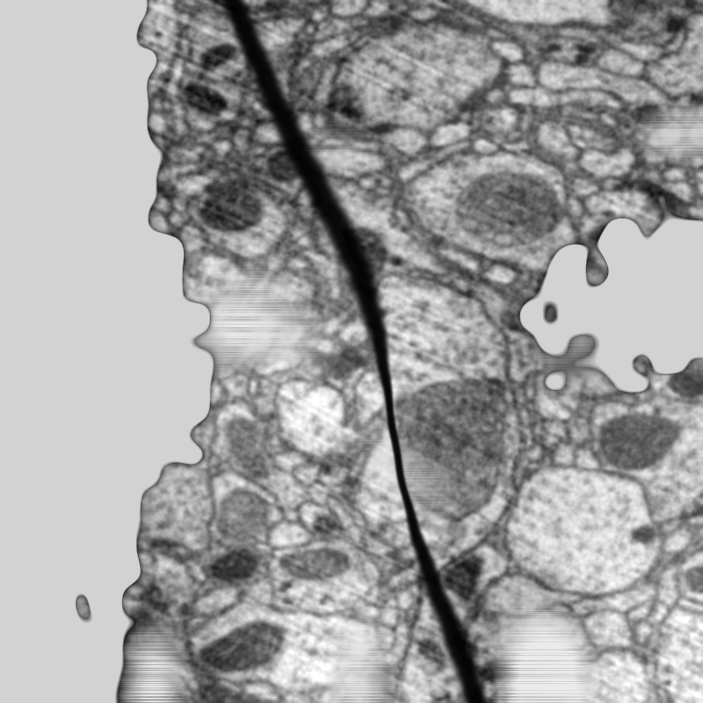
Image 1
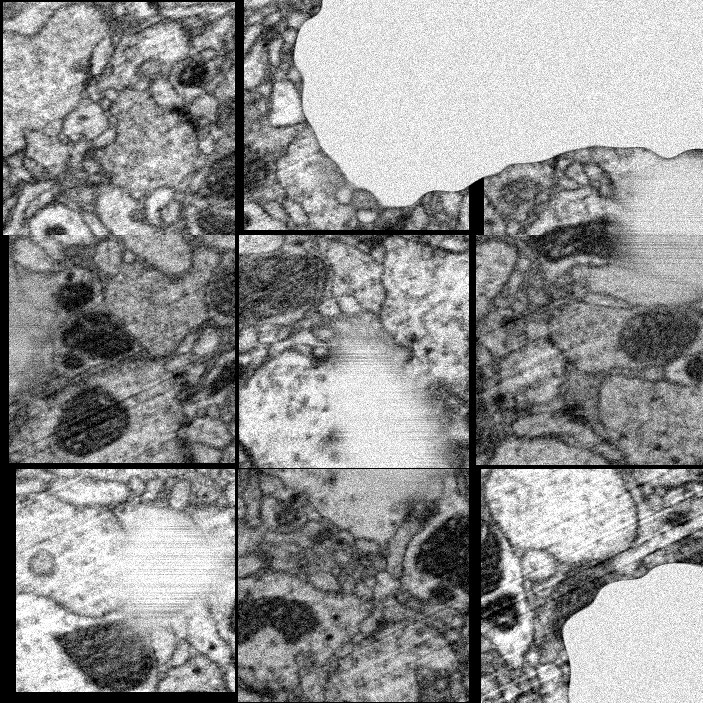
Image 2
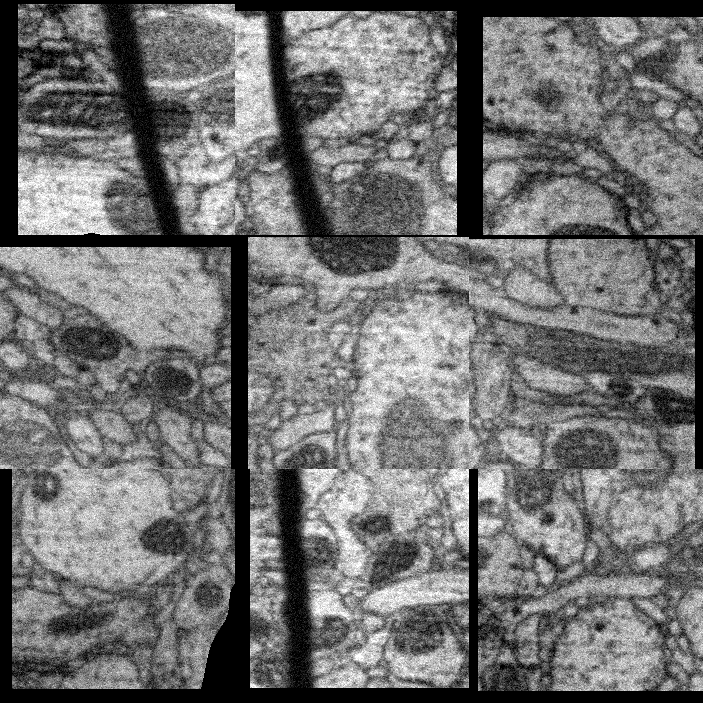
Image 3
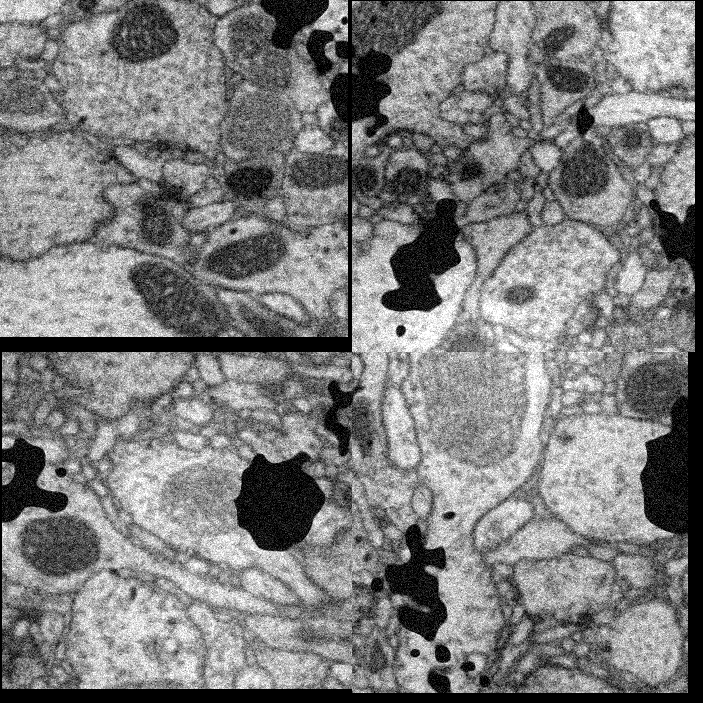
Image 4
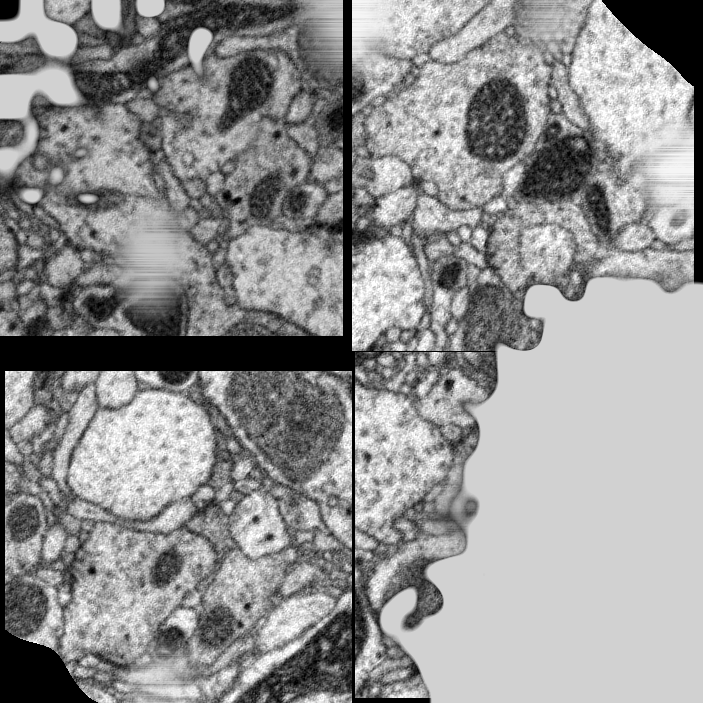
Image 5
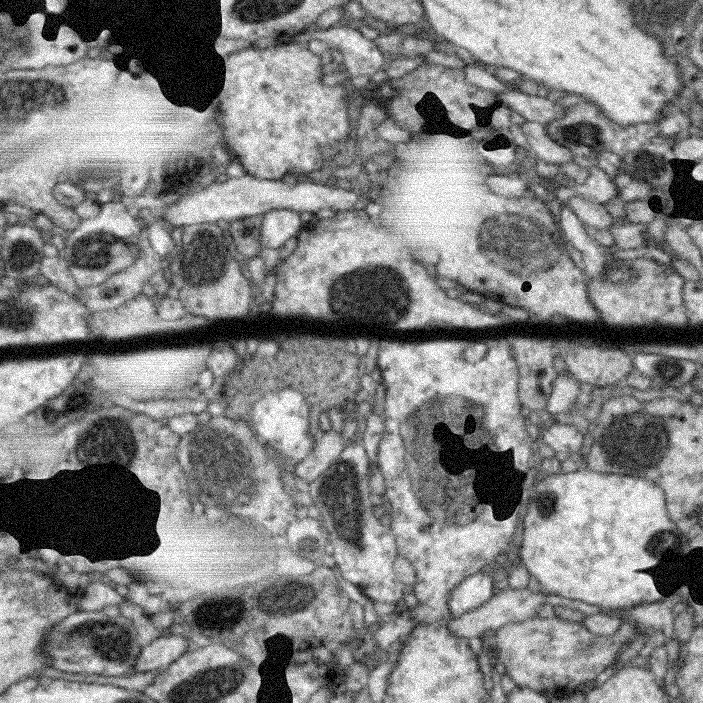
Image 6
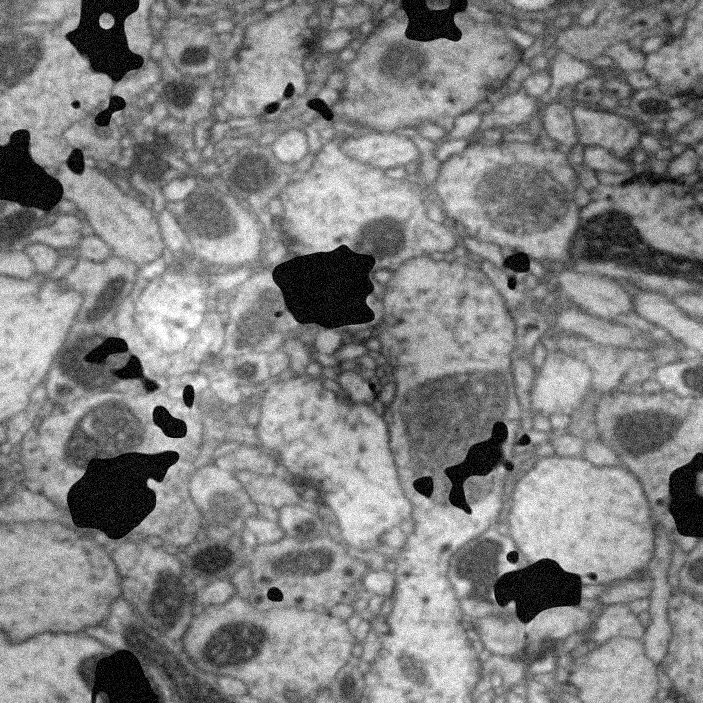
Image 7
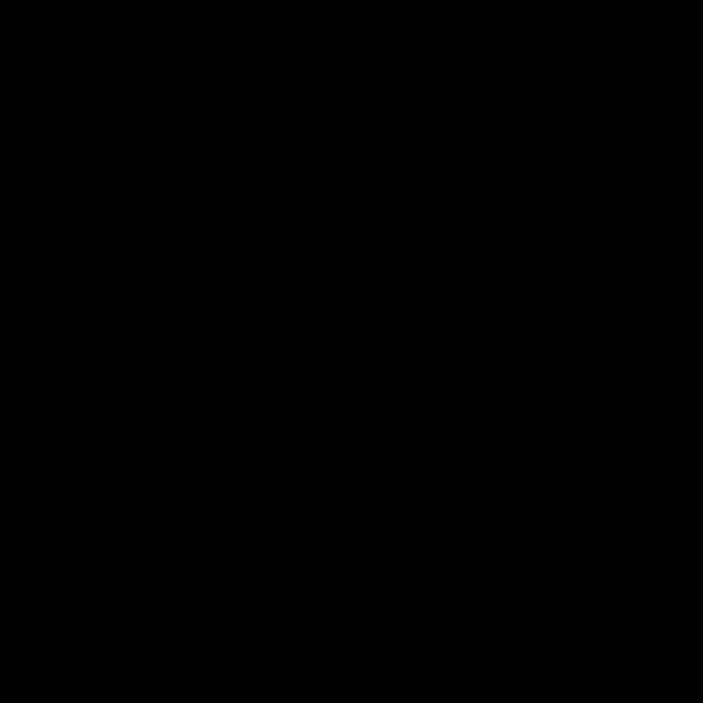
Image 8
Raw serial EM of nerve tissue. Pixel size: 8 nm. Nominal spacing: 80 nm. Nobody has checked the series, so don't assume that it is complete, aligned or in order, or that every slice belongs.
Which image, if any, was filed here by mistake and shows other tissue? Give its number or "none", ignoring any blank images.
none

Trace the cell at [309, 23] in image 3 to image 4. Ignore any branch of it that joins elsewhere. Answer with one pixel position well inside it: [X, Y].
[491, 242]

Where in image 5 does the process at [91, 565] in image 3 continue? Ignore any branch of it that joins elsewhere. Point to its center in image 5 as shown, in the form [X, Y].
[134, 461]

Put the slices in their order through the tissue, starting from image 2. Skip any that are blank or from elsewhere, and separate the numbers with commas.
2, 5, 7, 1, 4, 6, 3

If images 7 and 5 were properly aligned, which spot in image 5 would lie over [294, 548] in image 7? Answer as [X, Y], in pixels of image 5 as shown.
[281, 185]

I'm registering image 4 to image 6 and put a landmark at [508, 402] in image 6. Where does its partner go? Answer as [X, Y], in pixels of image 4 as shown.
[537, 354]

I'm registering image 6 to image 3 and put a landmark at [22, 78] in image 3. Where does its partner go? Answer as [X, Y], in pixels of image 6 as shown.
[23, 618]

